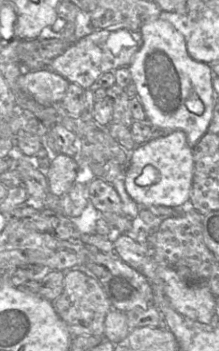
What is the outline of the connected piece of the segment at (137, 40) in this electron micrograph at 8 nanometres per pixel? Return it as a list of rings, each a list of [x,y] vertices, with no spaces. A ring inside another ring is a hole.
[[[126,28],[95,30],[54,58],[48,68],[64,77],[68,82],[78,84],[85,90],[93,89],[102,74],[121,67],[129,67],[142,44],[143,38],[140,30],[133,31]]]

